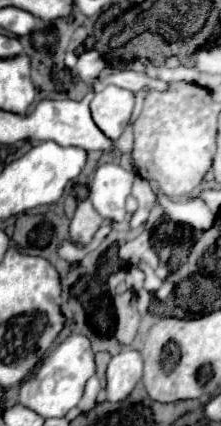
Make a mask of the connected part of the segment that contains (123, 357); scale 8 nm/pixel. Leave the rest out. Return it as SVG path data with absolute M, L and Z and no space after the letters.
M123 350L113 356L107 368L107 400L121 402L125 400L143 374L143 358L137 350Z

